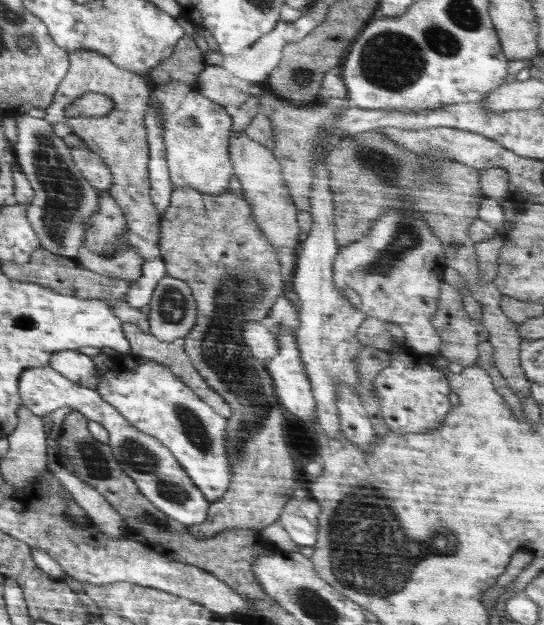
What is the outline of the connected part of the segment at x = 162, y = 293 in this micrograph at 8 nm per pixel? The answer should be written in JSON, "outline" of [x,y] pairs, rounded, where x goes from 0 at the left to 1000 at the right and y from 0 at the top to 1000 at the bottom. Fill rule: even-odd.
{"outline":[[[309,438],[289,453],[267,498],[276,531],[300,547],[338,542],[366,509],[353,462]]]}

